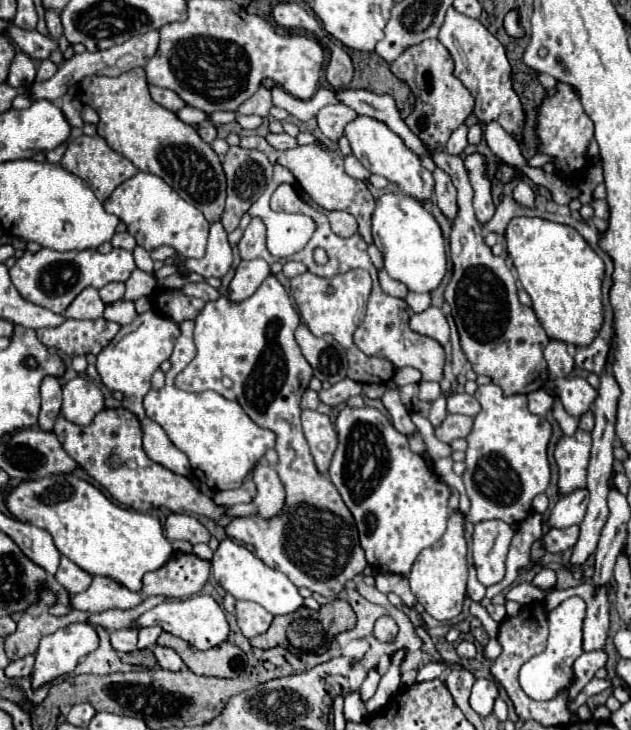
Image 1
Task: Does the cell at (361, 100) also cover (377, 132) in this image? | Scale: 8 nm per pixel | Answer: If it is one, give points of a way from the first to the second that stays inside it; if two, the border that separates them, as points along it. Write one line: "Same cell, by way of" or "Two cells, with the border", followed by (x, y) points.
Two cells, with the border (357, 115), (369, 115), (371, 118), (379, 119), (379, 122), (386, 123), (399, 138), (402, 138), (408, 149), (422, 157)

